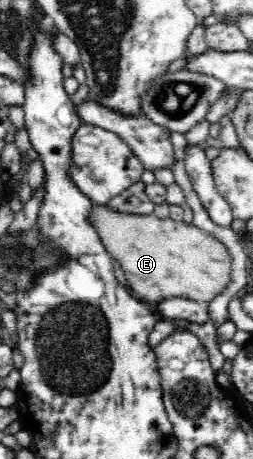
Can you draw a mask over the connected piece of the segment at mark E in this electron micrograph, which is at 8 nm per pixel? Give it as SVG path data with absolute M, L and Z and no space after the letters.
M96 205L93 209L93 214L90 215L90 220L94 224L94 228L98 231L98 234L102 238L103 246L108 250L108 253L112 256L113 261L116 261L120 267L124 270L126 275L126 287L130 290L135 298L144 300L146 302L161 302L167 300L168 298L182 298L198 302L199 304L207 305L216 296L219 296L230 283L230 273L232 273L232 258L226 249L226 246L220 242L214 235L206 233L202 229L194 226L192 223L188 224L184 221L177 221L172 219L159 219L153 214L151 215L123 215L122 213L117 213L114 210L110 210L108 206Z

